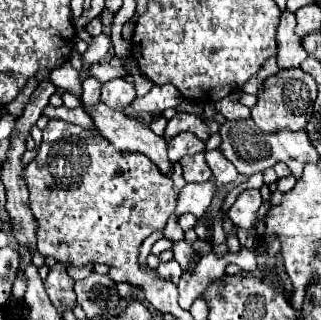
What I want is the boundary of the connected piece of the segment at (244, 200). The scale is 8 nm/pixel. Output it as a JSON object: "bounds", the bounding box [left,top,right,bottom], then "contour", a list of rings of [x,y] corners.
{"bounds":[229,189,262,229],"contour":[[[253,189],[253,191],[243,191],[235,205],[231,207],[229,211],[229,217],[231,221],[237,225],[237,227],[243,227],[243,229],[251,229],[255,219],[257,219],[257,211],[262,204],[262,196],[259,189]]]}

